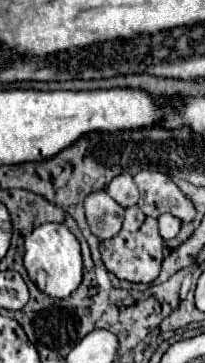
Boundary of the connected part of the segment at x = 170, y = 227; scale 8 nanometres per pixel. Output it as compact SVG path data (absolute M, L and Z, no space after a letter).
M166 212L166 214L162 214L162 216L158 218L158 224L160 224L160 236L162 236L164 240L170 240L170 238L174 238L174 236L178 234L182 222L180 222L176 216L170 216L170 214Z

